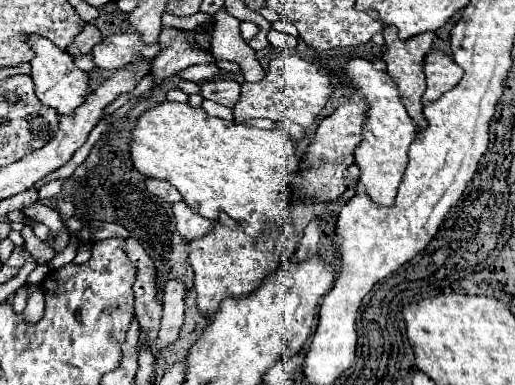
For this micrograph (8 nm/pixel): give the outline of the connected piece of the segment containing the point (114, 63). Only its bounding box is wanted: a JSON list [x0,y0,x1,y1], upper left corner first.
[91,33,159,71]

